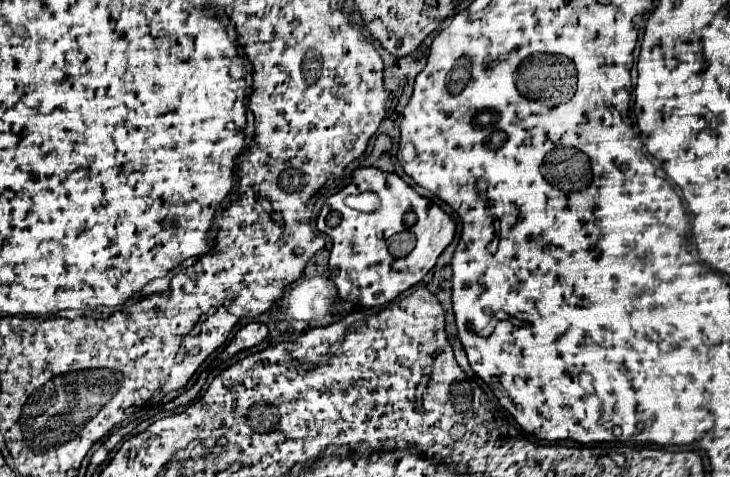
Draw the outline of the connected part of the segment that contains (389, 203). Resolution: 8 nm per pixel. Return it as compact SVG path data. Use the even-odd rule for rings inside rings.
M359 168L349 186L345 186L326 199L317 224L321 232L333 238L329 268L331 268L335 286L339 290L339 296L343 300L349 300L361 306L383 306L383 304L389 304L393 298L397 298L401 292L409 290L435 266L439 254L451 244L455 236L455 220L447 212L443 212L431 200L419 196L397 174L389 174L379 168ZM351 192L375 192L379 196L379 208L375 212L359 212L350 208L343 202L343 198ZM331 212L337 212L341 216L341 222L337 226L327 224Z

